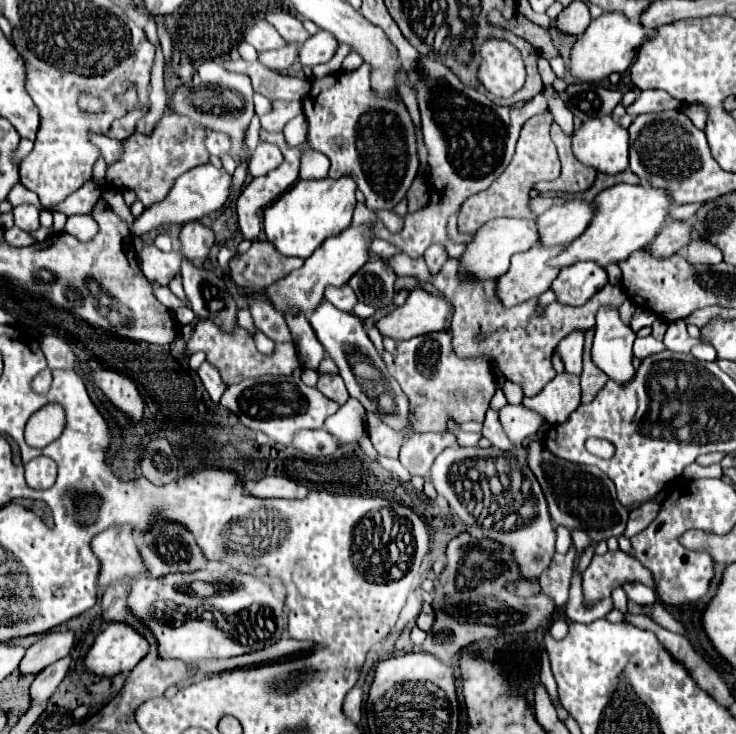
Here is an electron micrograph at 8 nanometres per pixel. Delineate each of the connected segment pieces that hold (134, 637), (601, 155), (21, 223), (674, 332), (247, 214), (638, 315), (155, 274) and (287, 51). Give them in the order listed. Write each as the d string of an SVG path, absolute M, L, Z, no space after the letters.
M123 623L107 625L85 655L85 669L95 675L113 677L131 671L149 651L149 643L135 629Z
M609 115L585 121L571 141L575 157L595 171L615 175L629 167L629 133Z
M33 205L13 207L13 221L15 221L15 227L23 231L35 231L39 229L39 211Z
M675 321L675 323L669 325L663 343L665 343L665 347L671 349L671 351L689 353L693 345L697 345L697 343L707 343L707 339L693 339L693 337L687 333L685 321Z
M261 129L261 141L271 141L271 143L279 145L281 151L283 151L284 160L283 163L279 165L279 169L273 169L273 171L269 171L267 175L253 179L253 181L245 187L245 191L241 191L239 197L237 197L239 229L241 229L243 239L247 239L247 241L253 241L253 239L259 237L261 221L259 221L259 215L257 215L257 213L259 213L261 209L265 209L269 203L273 203L279 195L283 195L283 193L285 193L285 191L287 191L287 189L298 179L300 158L303 152L303 147L285 147L285 137L283 137L283 133L267 133L267 131Z
M637 307L635 315L633 315L633 319L631 319L631 329L633 329L633 331L639 331L644 326L651 325L657 317L653 311L643 307Z
M145 245L139 253L139 267L143 271L143 263L145 263L145 277L153 283L159 285L169 285L169 281L173 279L173 275L179 273L181 267L181 253L179 251L169 251L163 253L159 251L155 245Z
M289 43L289 45L283 47L283 49L259 53L259 61L261 61L265 67L271 67L273 71L283 71L283 69L287 69L295 59L297 59L297 45L293 45L293 43Z

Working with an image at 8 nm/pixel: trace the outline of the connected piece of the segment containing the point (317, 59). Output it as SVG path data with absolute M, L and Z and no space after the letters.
M319 31L299 47L299 63L307 67L327 63L333 57L337 45L339 43L333 35L329 35L327 31Z

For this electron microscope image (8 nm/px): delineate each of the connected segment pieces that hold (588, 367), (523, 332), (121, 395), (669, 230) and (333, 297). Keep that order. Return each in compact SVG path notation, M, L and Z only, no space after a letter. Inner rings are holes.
M593 329L585 333L585 353L583 353L583 373L581 373L581 389L583 389L583 403L589 403L597 391L607 383L607 375L591 361L591 343L593 343Z
M393 255L389 259L389 265L401 277L415 275L415 277L419 277L419 281L431 281L439 291L443 291L445 297L451 299L451 303L455 307L455 315L453 315L453 323L451 323L455 353L459 357L475 357L481 353L491 355L499 363L501 373L509 381L523 387L525 397L537 395L555 377L555 369L551 365L551 355L553 355L553 349L557 347L557 343L565 335L569 335L575 329L587 331L589 327L595 325L595 315L597 315L599 307L603 307L603 305L619 307L627 299L623 287L607 285L581 307L553 303L545 309L545 315L537 317L535 315L537 299L529 299L513 309L505 309L495 295L495 281L493 279L489 279L489 281L461 279L457 273L457 269L459 269L457 259L449 259L435 277L429 275L423 259L411 259L409 255Z
M97 371L95 383L113 401L113 405L125 411L131 419L139 421L143 417L143 397L135 381L115 371Z
M671 221L659 235L655 237L655 243L647 249L655 259L667 259L667 255L679 253L687 243L691 241L691 223L689 221Z
M343 285L343 287L327 287L325 289L325 299L331 305L335 305L341 311L347 311L347 313L351 313L353 307L355 307L355 303L357 303L357 297L355 297L355 293L351 291L349 285Z

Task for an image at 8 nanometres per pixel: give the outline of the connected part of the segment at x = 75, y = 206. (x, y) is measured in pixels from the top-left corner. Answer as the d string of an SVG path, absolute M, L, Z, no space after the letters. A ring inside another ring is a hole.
M91 181L87 185L83 185L79 191L75 191L71 197L67 197L67 201L59 203L59 207L51 207L49 211L61 211L67 217L71 215L79 215L81 211L93 211L95 203L99 201L101 191L99 187L95 187Z

